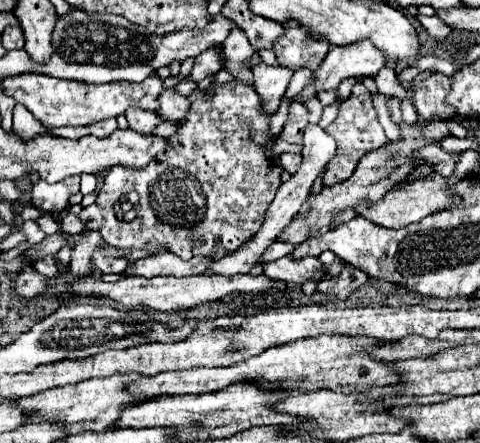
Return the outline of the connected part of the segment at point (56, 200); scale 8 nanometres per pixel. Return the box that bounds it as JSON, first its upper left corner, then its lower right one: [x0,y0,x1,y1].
[30,177,80,213]

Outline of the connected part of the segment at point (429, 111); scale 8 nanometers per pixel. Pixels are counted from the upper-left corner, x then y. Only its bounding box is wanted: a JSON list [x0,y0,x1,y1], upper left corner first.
[412,73,454,121]

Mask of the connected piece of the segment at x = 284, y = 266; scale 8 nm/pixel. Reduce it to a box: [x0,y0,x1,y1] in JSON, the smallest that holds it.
[264,255,344,283]

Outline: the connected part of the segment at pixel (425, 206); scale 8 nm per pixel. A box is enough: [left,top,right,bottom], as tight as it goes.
[356,173,460,227]

